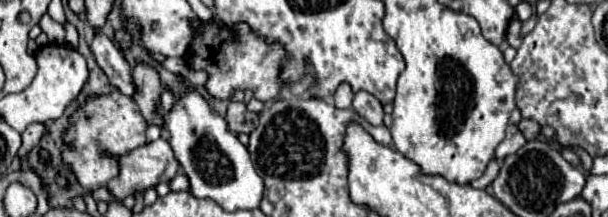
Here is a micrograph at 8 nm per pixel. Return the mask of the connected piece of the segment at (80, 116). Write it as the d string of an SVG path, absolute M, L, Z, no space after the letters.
M117 89L107 95L91 95L69 117L69 127L63 131L63 163L73 171L81 187L91 193L97 187L105 187L119 175L119 155L127 155L129 151L145 145L145 129L147 123L131 97Z

